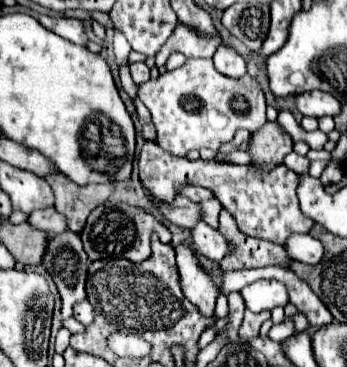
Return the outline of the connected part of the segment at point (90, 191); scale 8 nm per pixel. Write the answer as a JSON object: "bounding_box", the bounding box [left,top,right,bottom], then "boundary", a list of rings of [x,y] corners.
{"bounding_box":[46,173,114,233],"boundary":[[[62,173],[52,175],[46,179],[54,191],[56,197],[56,211],[68,217],[68,227],[74,233],[80,233],[84,229],[84,223],[90,215],[90,211],[98,205],[102,205],[112,193],[114,185],[112,183],[102,183],[102,185],[74,185],[68,177]]]}

